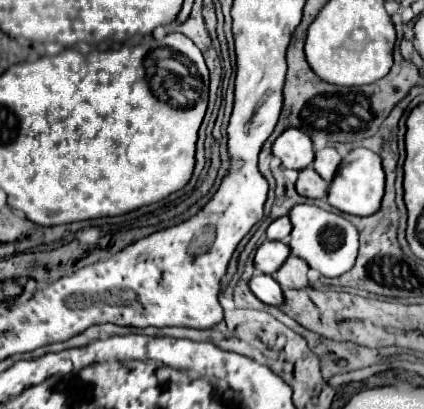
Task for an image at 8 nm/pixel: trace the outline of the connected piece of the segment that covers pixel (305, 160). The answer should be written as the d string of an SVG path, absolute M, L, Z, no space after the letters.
M289 128L273 142L273 154L285 168L301 170L313 162L313 144L305 132L299 128Z

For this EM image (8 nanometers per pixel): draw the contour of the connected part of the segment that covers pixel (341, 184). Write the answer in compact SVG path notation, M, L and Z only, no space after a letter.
M355 148L341 160L333 182L329 184L327 202L341 212L355 216L369 216L377 212L377 206L381 206L383 188L385 188L385 172L381 168L381 158L377 156L377 152L369 148Z

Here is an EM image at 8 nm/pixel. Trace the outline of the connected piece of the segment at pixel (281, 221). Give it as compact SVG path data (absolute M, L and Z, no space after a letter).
M281 216L281 218L277 218L275 222L269 224L267 240L287 240L289 232L291 232L291 222L289 222L287 216Z

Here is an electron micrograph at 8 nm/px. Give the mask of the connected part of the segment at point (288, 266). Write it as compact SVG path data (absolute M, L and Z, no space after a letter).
M289 256L289 258L285 260L285 264L277 270L275 280L277 280L281 286L307 288L307 286L309 286L307 272L309 272L309 266L307 266L301 258L297 258L297 256Z

